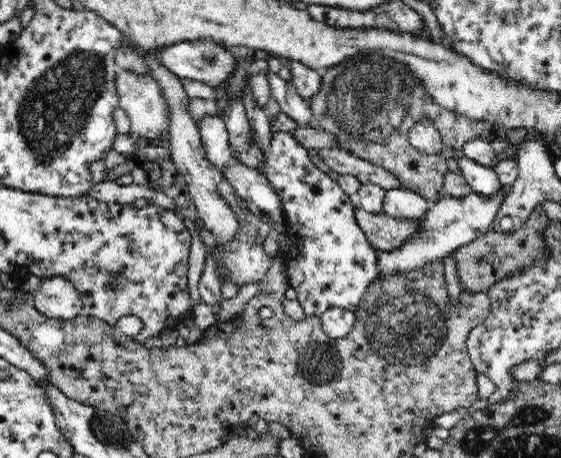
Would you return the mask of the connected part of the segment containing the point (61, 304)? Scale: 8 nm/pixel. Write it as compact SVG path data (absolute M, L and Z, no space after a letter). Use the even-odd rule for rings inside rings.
M44 278L33 295L35 309L49 318L67 321L82 314L83 298L67 278Z

